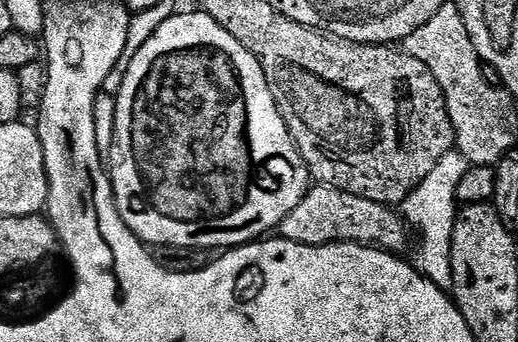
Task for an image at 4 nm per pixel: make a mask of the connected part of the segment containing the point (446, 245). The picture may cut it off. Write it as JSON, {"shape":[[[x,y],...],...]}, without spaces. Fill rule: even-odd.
{"shape":[[[454,151],[443,155],[443,159],[435,163],[435,171],[431,171],[431,175],[427,175],[427,179],[423,179],[423,183],[419,183],[419,187],[415,187],[415,191],[411,191],[411,195],[407,195],[407,199],[403,202],[403,216],[416,237],[415,268],[431,283],[446,291],[452,290],[453,287],[451,235],[459,212],[457,188],[459,179],[463,179],[469,167],[470,164],[462,153]]]}

